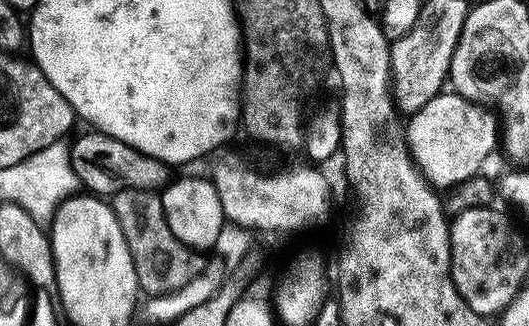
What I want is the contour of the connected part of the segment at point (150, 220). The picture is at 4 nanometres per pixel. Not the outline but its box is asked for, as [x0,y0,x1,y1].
[112,190,200,296]

